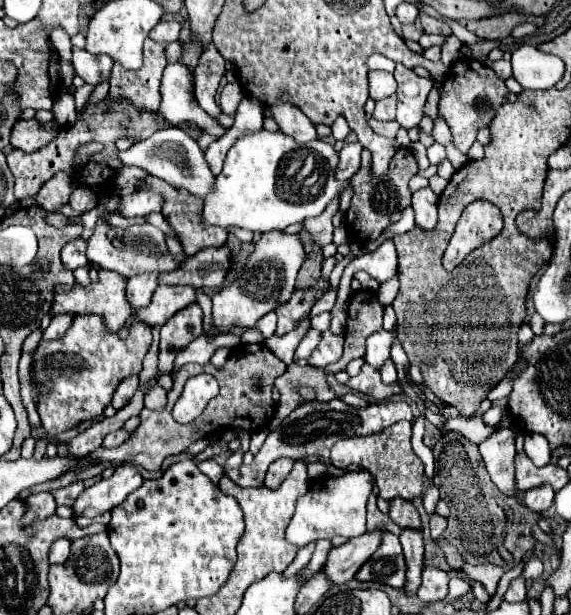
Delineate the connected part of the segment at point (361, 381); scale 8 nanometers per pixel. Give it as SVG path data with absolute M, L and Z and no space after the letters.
M363 365L361 373L347 381L347 387L361 393L361 395L373 397L373 399L387 399L387 397L391 397L395 393L401 393L399 383L383 385L381 377L379 377L379 371L373 369L371 365Z

